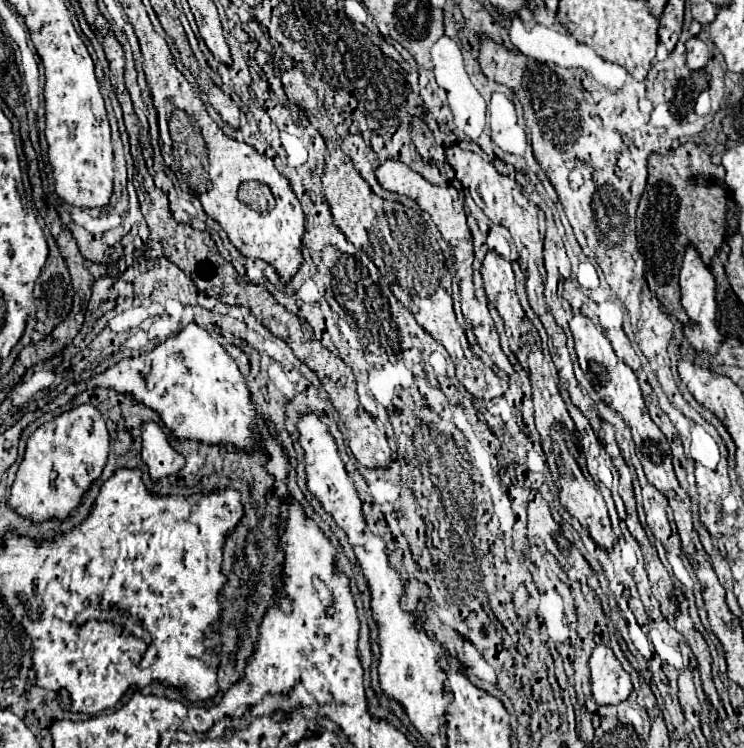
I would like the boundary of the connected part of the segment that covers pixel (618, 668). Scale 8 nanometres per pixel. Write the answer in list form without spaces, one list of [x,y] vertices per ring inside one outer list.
[[[604,644],[596,646],[590,656],[590,682],[596,702],[606,706],[628,700],[632,692],[630,674],[616,660],[614,652]]]

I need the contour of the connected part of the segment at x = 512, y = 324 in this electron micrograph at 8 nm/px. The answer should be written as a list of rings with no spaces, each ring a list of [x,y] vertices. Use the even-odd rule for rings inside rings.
[[[488,252],[482,264],[484,290],[488,300],[496,306],[504,320],[504,328],[510,340],[510,350],[516,352],[516,344],[540,344],[534,324],[526,318],[514,288],[514,272],[510,262],[502,260],[496,252]]]

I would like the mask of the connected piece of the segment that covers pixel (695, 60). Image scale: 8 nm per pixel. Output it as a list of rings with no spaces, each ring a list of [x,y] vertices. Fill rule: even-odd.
[[[696,36],[686,42],[686,48],[688,48],[686,66],[688,66],[690,70],[700,70],[700,68],[704,68],[706,62],[712,58],[708,46],[706,46],[700,38],[696,38]]]

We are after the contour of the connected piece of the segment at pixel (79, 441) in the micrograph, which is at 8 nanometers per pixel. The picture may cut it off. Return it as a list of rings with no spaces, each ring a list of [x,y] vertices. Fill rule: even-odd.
[[[78,406],[56,416],[52,422],[40,426],[26,444],[24,460],[18,468],[16,480],[10,488],[8,506],[30,518],[34,524],[46,520],[64,522],[82,502],[82,496],[100,478],[108,460],[108,430],[102,414],[94,406]],[[52,486],[62,486],[64,494],[54,492]]]

